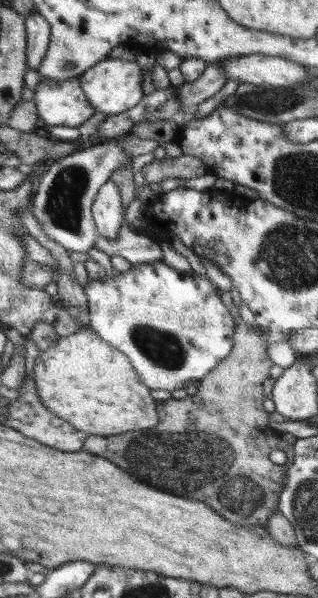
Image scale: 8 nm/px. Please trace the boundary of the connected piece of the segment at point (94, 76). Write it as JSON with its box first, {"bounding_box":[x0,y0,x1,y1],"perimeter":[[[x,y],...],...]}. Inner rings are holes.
{"bounding_box":[80,57,144,117],"perimeter":[[[108,57],[89,67],[80,76],[80,88],[82,88],[82,92],[84,92],[90,105],[94,106],[94,110],[104,113],[108,117],[131,109],[142,101],[142,97],[144,97],[143,80],[142,70],[136,61],[130,62]]]}

